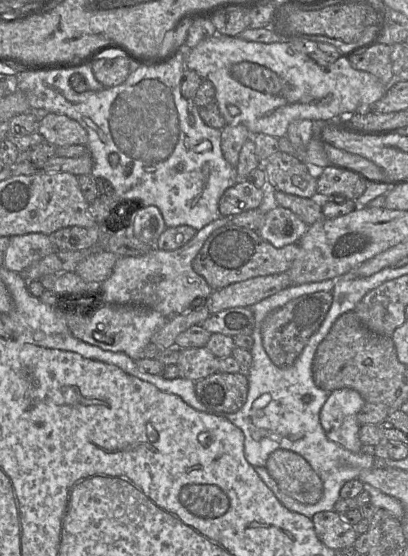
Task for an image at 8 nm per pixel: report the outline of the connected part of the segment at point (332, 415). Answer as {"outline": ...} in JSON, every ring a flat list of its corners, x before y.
{"outline":[[341,388,330,392,320,411,320,423,327,438,359,453,363,444,359,438,361,426,357,414,364,404,364,399,354,389]]}

